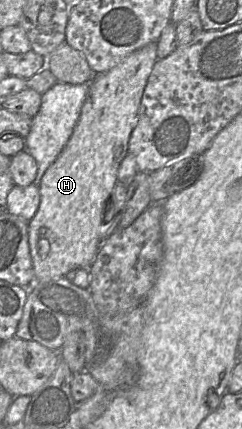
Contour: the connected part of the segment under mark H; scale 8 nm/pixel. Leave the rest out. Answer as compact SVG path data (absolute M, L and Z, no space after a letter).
M152 42L90 81L69 140L41 178L40 204L28 222L35 282L64 277L76 268L89 268L94 260L104 241L104 211L110 211L110 194L118 182L118 168L128 153L141 98L157 59L157 42Z

